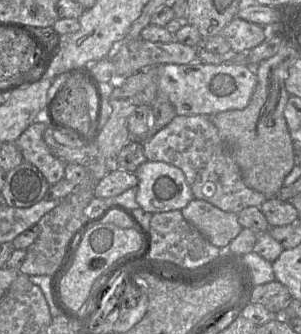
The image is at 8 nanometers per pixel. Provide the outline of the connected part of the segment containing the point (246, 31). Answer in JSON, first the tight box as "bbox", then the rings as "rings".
{"bbox":[220,17,268,54],"rings":[[[235,17],[225,26],[220,35],[229,41],[234,54],[240,54],[264,42],[268,37],[268,29],[263,25]]]}

